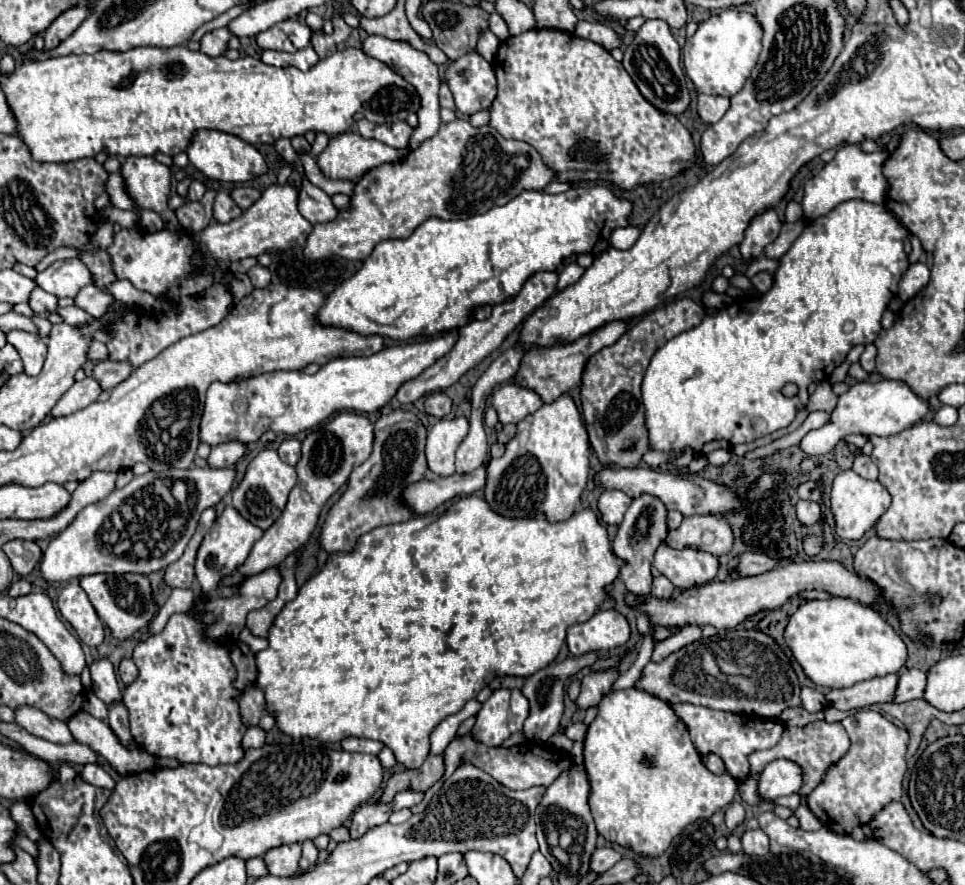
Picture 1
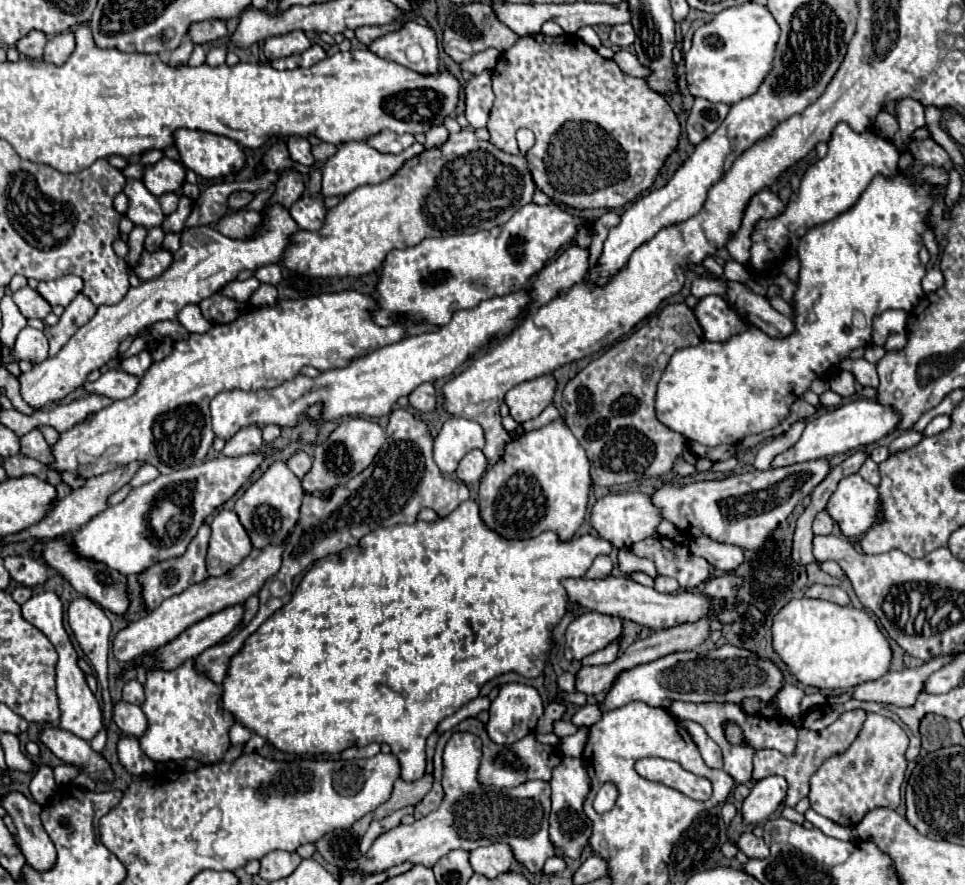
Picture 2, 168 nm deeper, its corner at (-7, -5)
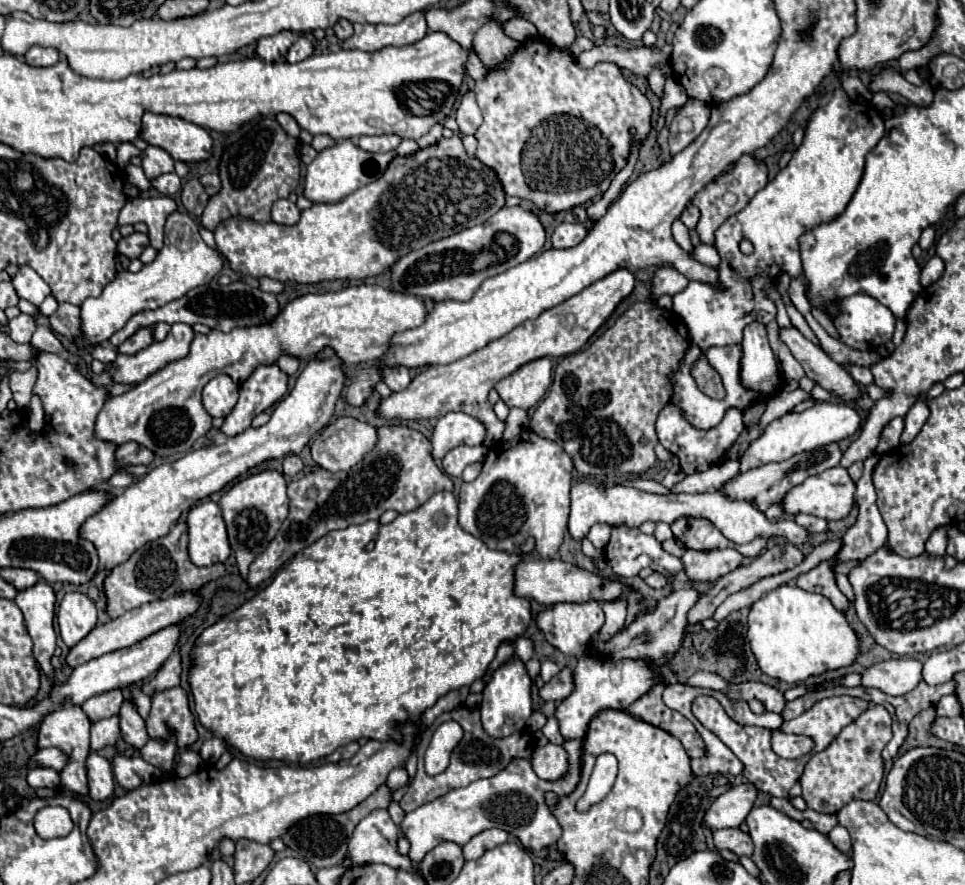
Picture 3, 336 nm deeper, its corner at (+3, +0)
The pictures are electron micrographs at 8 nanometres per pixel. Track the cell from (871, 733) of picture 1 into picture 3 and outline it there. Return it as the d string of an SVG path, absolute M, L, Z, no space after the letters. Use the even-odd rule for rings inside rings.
M882 705L868 707L854 723L846 725L842 729L842 733L824 751L814 753L804 767L800 785L802 785L802 797L808 805L808 809L814 809L818 813L838 813L852 799L876 799L876 795L880 791L880 783L884 779L882 751L890 739L892 739L892 719L890 719L890 713Z

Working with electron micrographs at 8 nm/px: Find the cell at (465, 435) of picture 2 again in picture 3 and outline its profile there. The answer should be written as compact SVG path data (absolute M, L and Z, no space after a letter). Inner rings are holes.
M446 413L432 431L432 457L442 459L458 445L480 445L484 441L484 425L466 413Z

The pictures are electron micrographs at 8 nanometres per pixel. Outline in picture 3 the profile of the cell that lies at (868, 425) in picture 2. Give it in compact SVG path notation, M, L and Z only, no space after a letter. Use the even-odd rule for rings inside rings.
M820 401L820 403L814 403L810 409L802 411L802 413L786 413L782 419L770 423L764 431L764 435L760 439L756 439L748 451L740 457L740 471L746 471L746 469L754 469L758 465L764 465L764 463L776 463L776 461L786 461L790 459L792 455L798 455L798 453L804 453L804 451L812 451L812 449L818 449L822 445L830 445L830 443L838 443L842 439L848 439L852 437L858 429L860 429L860 413L850 405L850 403L844 403L844 401Z

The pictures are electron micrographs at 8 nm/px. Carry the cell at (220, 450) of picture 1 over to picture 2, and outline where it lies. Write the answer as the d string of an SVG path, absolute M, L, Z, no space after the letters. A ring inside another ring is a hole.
M244 426L240 428L224 446L224 456L242 456L248 452L256 452L262 448L262 428L260 426Z

